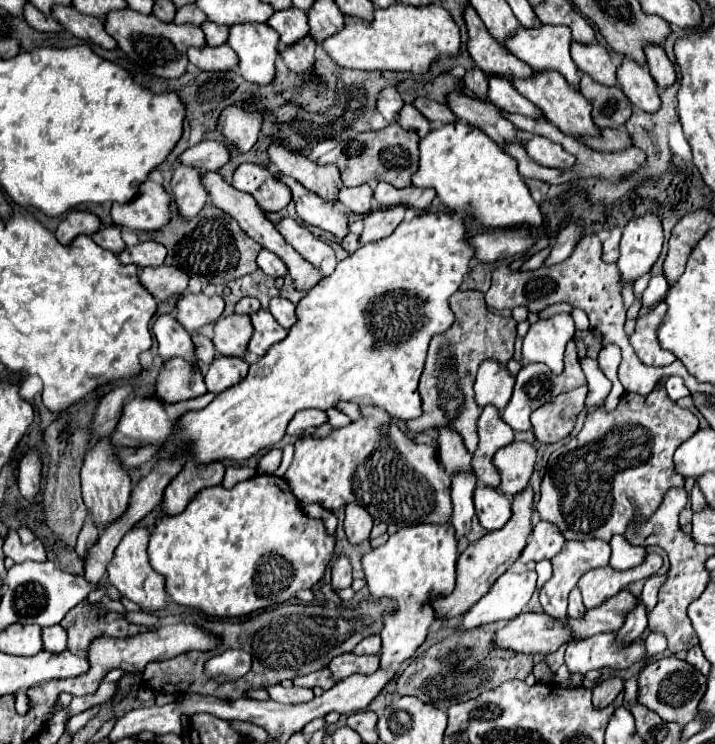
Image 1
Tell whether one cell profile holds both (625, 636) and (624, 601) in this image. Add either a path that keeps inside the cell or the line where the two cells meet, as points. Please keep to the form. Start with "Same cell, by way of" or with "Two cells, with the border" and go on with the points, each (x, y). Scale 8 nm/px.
Two cells, with the border (615, 633), (622, 628), (623, 622), (626, 620), (626, 615), (630, 613), (630, 611), (634, 609), (634, 607), (637, 607), (641, 602)

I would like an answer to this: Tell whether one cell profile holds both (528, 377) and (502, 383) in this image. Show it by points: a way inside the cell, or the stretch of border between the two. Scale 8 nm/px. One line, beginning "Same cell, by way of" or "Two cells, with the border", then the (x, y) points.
Two cells, with the border (501, 412), (506, 408), (506, 405), (510, 402), (513, 393), (513, 388), (515, 385), (515, 377)

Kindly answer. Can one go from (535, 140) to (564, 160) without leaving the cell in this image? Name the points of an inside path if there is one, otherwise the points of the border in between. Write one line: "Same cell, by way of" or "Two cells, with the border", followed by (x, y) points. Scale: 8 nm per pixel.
Same cell, by way of (549, 150)

